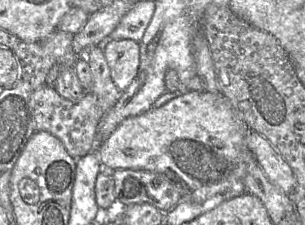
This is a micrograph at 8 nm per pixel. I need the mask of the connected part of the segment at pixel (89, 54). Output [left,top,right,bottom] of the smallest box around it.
[84,46,121,111]

